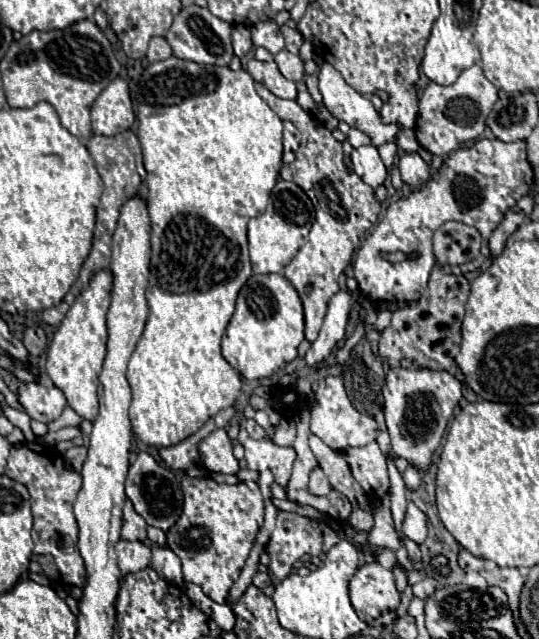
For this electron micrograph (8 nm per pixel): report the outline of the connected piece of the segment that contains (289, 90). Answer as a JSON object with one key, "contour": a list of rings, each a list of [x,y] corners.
{"contour":[[[255,58],[249,60],[247,64],[247,72],[253,76],[255,82],[261,82],[265,88],[269,88],[275,96],[279,98],[289,98],[295,100],[297,92],[295,92],[295,82],[287,80],[275,62],[259,62]]]}

